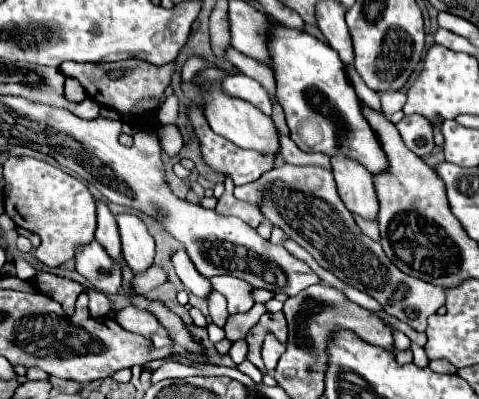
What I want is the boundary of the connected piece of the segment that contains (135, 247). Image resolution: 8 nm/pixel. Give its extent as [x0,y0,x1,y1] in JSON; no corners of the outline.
[116,213,154,273]

